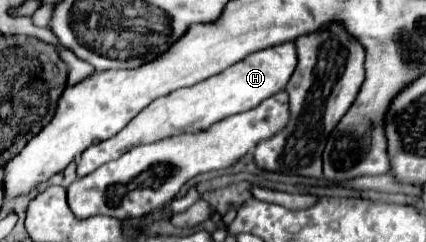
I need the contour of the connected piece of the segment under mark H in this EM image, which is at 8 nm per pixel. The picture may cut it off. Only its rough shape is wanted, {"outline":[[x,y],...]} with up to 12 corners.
{"outline":[[293,43],[255,51],[155,99],[77,161],[77,177],[135,145],[199,131],[285,89]]}

